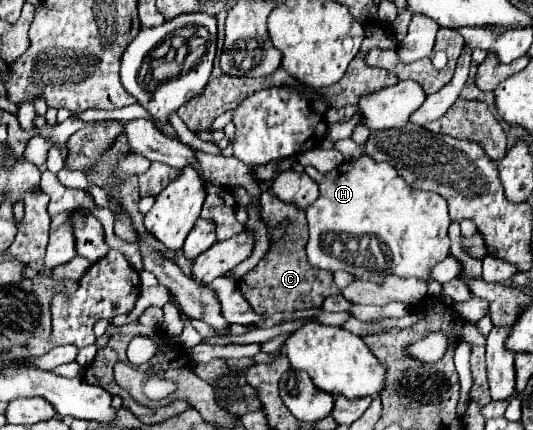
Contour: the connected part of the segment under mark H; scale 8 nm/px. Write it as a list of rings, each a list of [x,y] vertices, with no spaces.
[[[362,155],[360,159],[338,165],[330,173],[321,174],[312,167],[305,167],[304,172],[320,187],[320,197],[306,209],[310,227],[306,253],[314,267],[326,271],[342,269],[354,277],[366,277],[368,281],[382,281],[382,277],[388,277],[388,273],[398,277],[422,277],[428,281],[432,265],[440,263],[450,253],[450,217],[446,201],[436,193],[422,193],[420,189],[406,185],[406,181],[402,181],[402,177],[398,177],[390,165],[370,161],[370,157]]]

